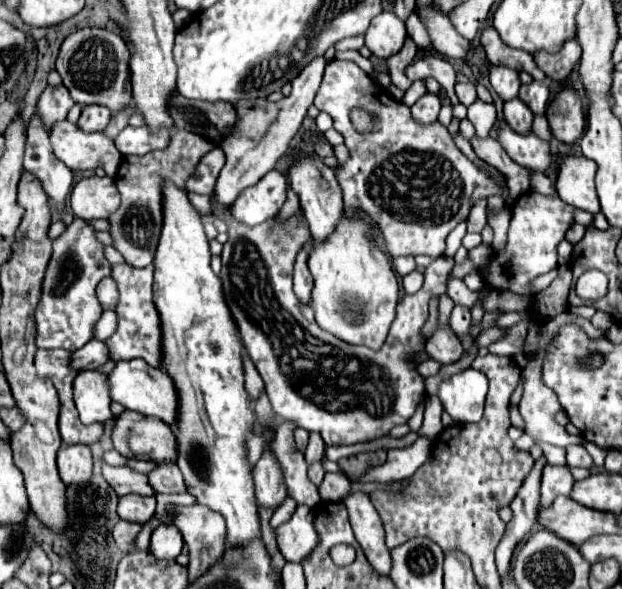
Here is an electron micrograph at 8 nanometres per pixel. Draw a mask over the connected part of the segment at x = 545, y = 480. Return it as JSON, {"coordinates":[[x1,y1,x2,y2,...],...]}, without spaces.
{"coordinates":[[545,465,541,475,541,507,547,509,553,505,555,497,559,495,571,495,573,491,573,477,569,473,569,467,553,467]]}

